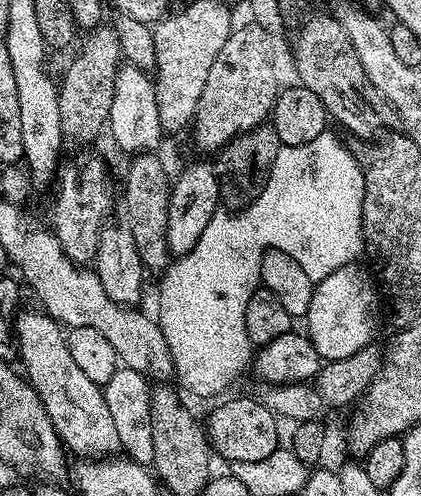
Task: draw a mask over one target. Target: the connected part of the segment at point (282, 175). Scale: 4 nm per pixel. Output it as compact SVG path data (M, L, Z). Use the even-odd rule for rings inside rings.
M325 131L322 135L318 135L318 139L310 139L310 143L302 143L301 145L285 145L278 151L278 155L274 159L274 167L270 171L270 179L261 189L260 193L254 199L254 203L250 203L246 208L239 211L217 211L210 219L210 223L206 223L206 231L202 231L202 239L198 239L198 243L194 243L194 251L190 251L186 255L175 258L164 270L160 280L160 317L158 316L158 324L162 335L166 339L166 343L170 347L170 355L174 359L174 367L176 368L175 380L181 381L190 392L196 397L216 397L219 398L223 389L228 389L232 385L232 380L239 375L243 369L249 364L249 354L244 354L244 345L248 341L248 332L246 331L246 323L244 316L246 315L246 303L250 303L250 299L258 286L261 284L260 272L262 271L262 259L269 249L280 249L282 252L291 253L305 271L316 281L326 279L326 275L330 275L334 271L338 271L338 267L353 264L357 260L356 256L364 253L364 232L362 231L362 199L364 198L364 176L360 170L360 165L356 161L356 154L350 148L340 145L338 138L332 134L332 131Z

